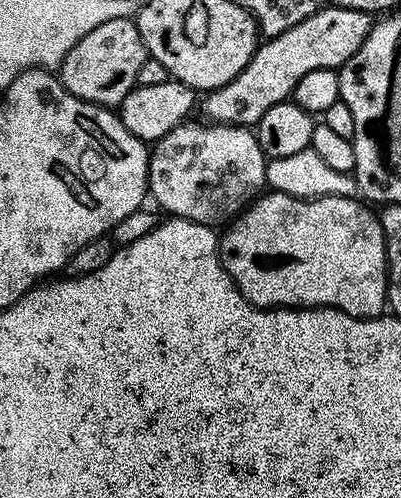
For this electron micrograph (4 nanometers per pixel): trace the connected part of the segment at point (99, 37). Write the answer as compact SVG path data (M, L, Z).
M119 17L82 35L82 39L78 39L78 43L74 43L74 47L70 47L62 59L58 76L62 87L66 87L70 95L92 105L118 107L128 92L136 88L138 71L142 71L142 63L146 60L149 60L148 48L144 46L135 20L132 17Z

